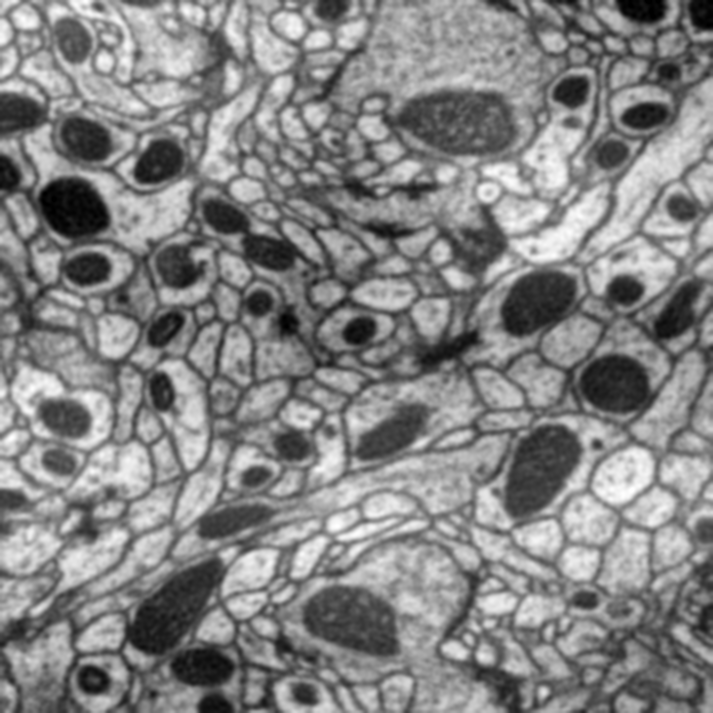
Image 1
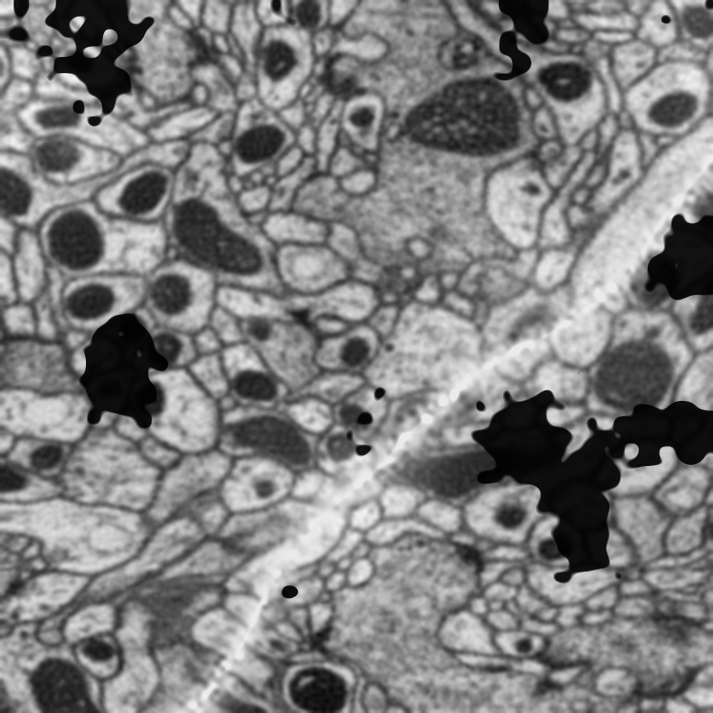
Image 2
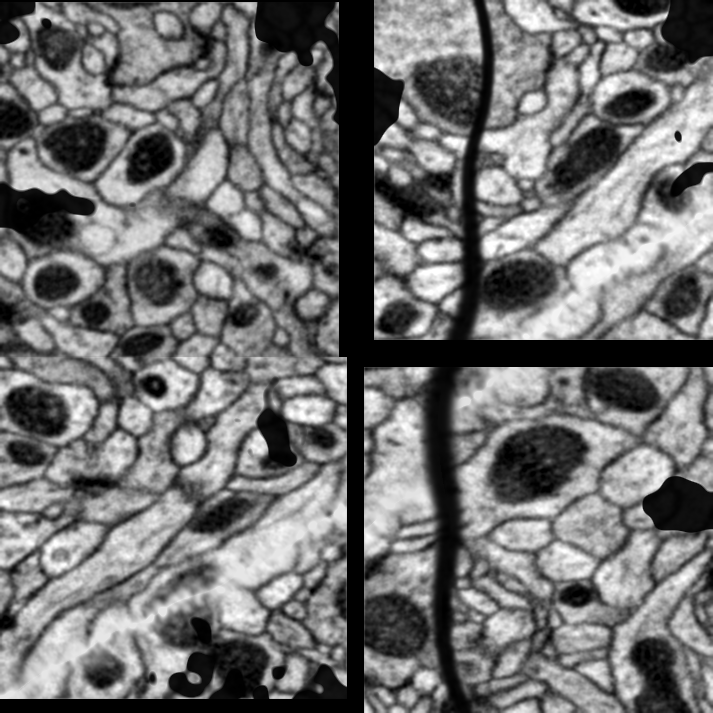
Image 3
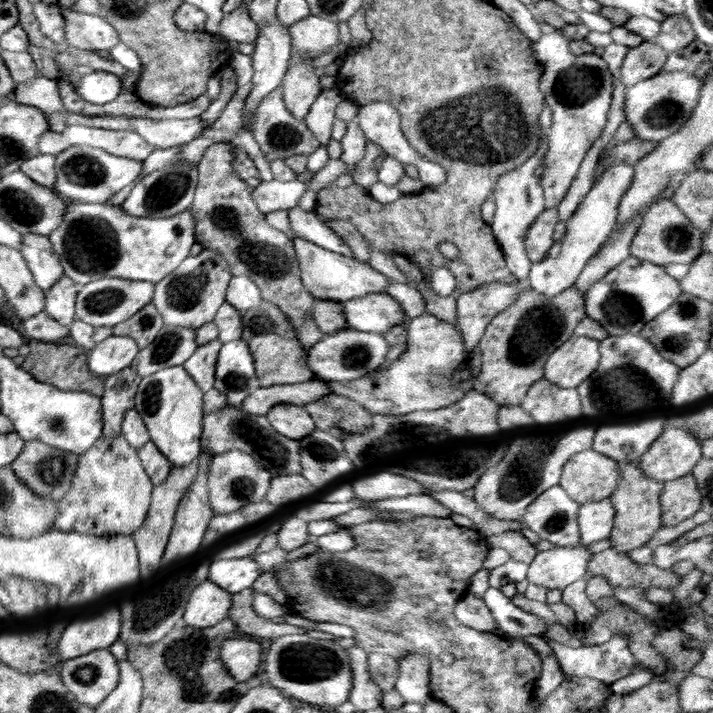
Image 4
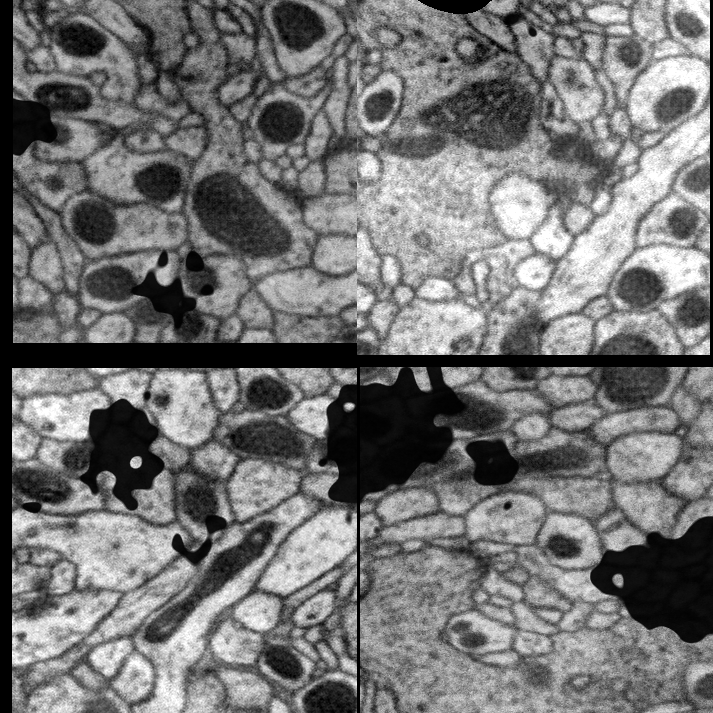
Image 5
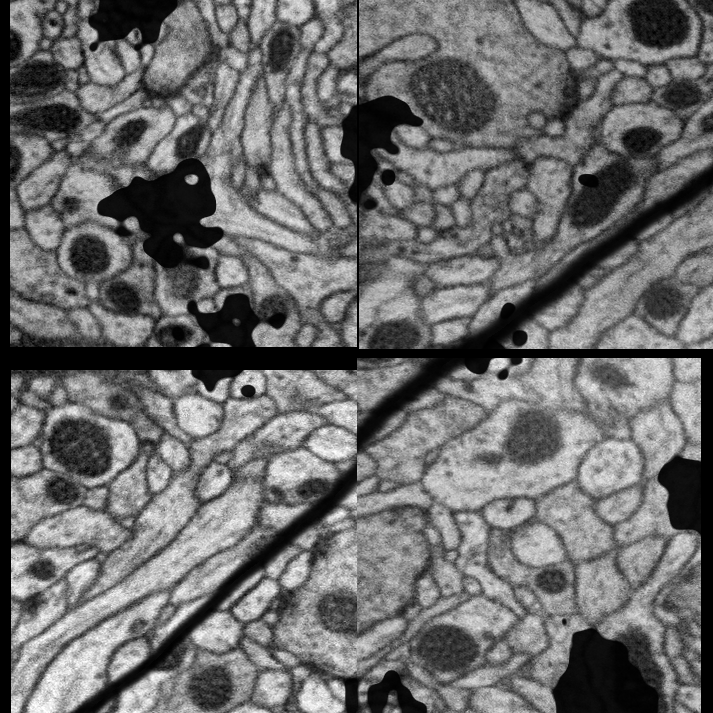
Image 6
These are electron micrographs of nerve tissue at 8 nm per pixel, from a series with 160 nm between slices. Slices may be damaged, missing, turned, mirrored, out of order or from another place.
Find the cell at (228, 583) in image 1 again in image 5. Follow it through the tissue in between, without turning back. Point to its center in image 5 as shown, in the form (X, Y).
(316, 546)

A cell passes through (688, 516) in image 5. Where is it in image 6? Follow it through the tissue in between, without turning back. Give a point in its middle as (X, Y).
(638, 562)

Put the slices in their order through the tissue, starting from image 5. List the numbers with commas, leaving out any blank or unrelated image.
5, 2, 4, 1, 3, 6

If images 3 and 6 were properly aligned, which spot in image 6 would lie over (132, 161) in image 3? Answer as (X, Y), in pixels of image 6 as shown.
(164, 158)

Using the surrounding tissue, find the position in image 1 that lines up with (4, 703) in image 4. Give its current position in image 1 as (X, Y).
(16, 696)

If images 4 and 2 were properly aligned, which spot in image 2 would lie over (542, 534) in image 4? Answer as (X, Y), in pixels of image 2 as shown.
(532, 561)

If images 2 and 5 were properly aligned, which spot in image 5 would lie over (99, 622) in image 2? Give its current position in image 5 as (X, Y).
(128, 648)

